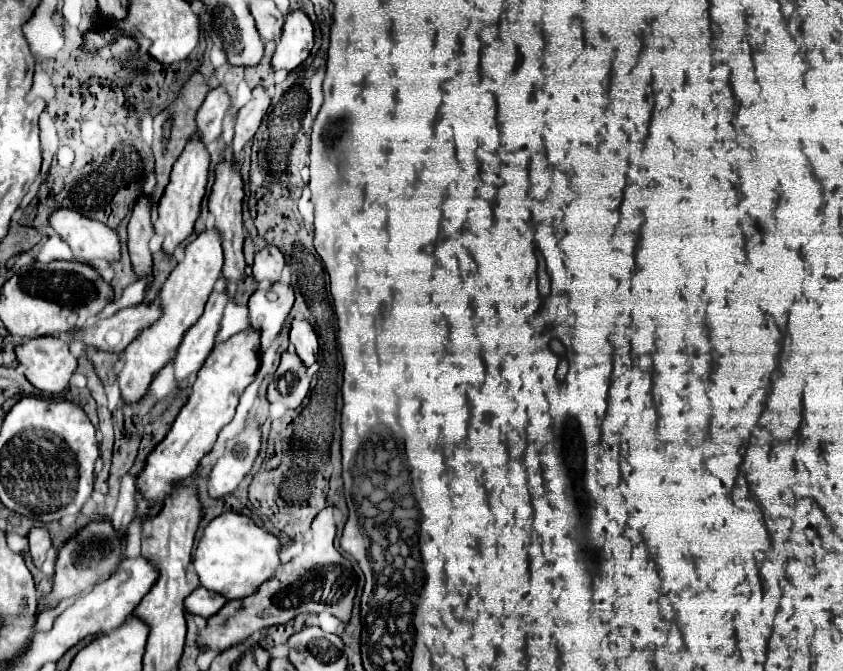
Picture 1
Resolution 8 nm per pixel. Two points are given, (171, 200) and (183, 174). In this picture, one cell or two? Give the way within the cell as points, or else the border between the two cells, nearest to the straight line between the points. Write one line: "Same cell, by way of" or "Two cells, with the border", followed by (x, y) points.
Same cell, by way of (173, 187)

